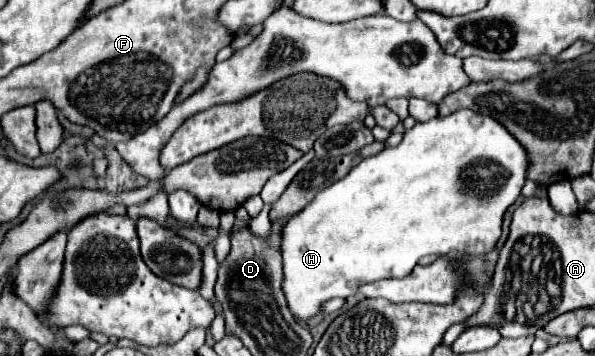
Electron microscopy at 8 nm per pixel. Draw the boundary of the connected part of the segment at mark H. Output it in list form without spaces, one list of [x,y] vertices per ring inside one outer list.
[[[460,109],[448,117],[434,117],[430,121],[416,123],[412,129],[408,129],[404,133],[402,141],[396,147],[384,149],[374,157],[362,159],[344,179],[340,179],[334,185],[320,191],[298,215],[290,217],[284,223],[284,227],[280,231],[280,237],[282,237],[280,253],[282,253],[282,261],[284,261],[284,293],[286,293],[290,311],[294,313],[296,319],[310,319],[320,311],[320,305],[324,301],[334,299],[334,297],[346,299],[346,297],[354,295],[358,291],[358,287],[364,283],[380,281],[384,277],[406,277],[414,269],[418,259],[422,259],[426,255],[446,255],[450,251],[472,253],[472,255],[488,253],[500,237],[500,225],[502,225],[504,211],[520,195],[520,189],[526,181],[526,167],[528,167],[528,157],[526,157],[526,151],[522,149],[522,145],[496,119],[492,119],[488,115],[474,113],[472,109]]]

